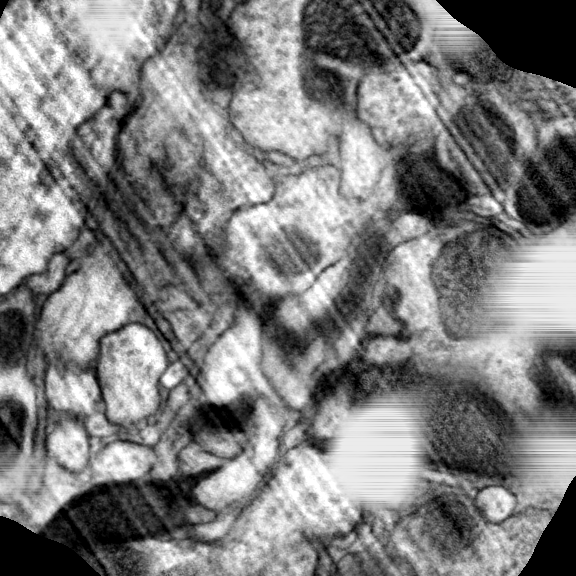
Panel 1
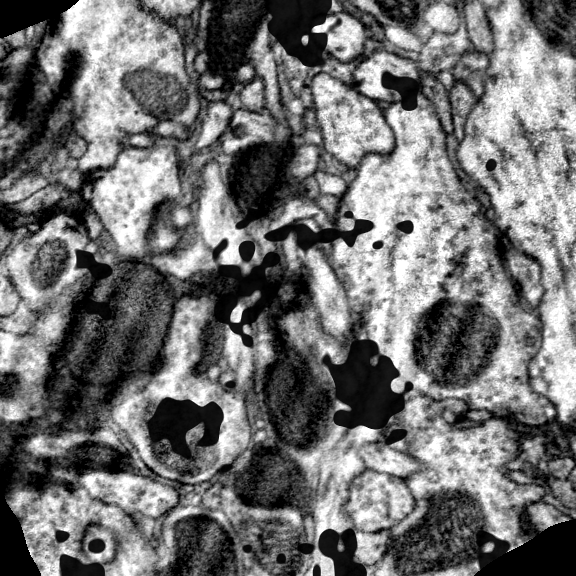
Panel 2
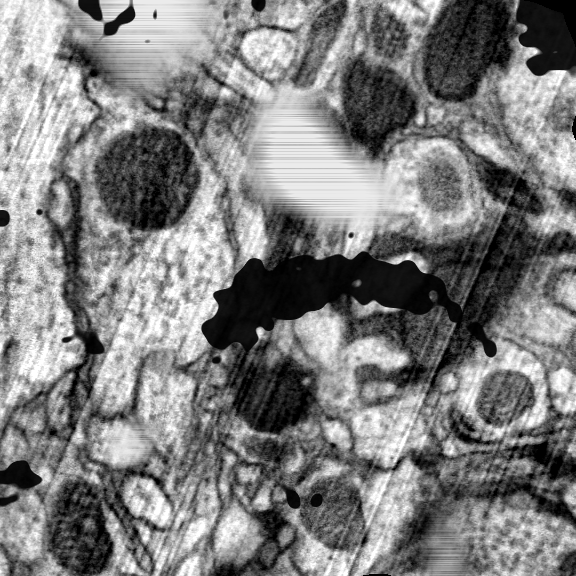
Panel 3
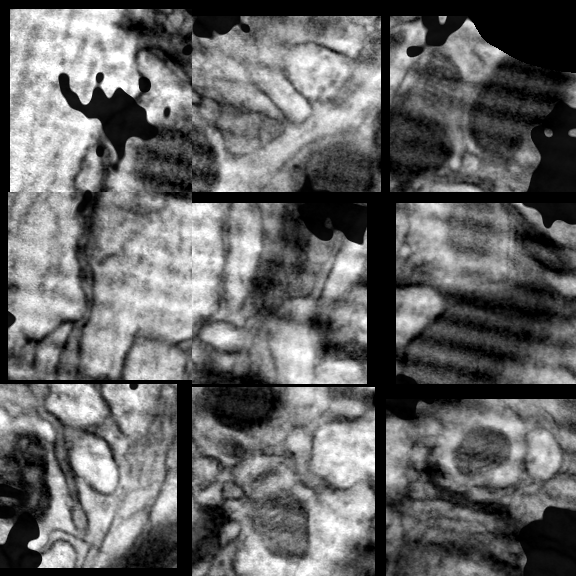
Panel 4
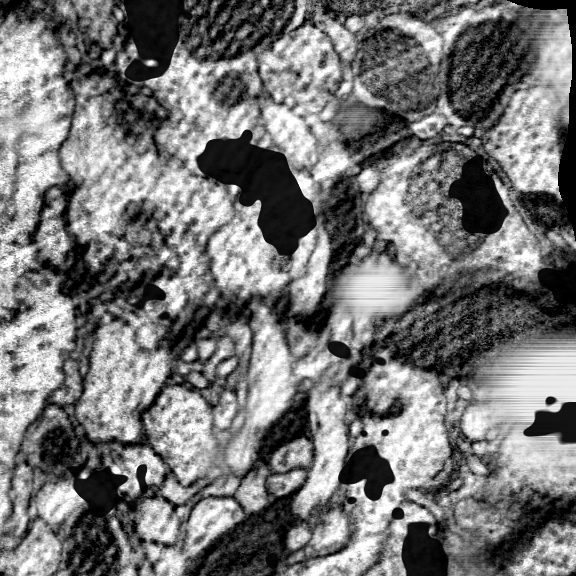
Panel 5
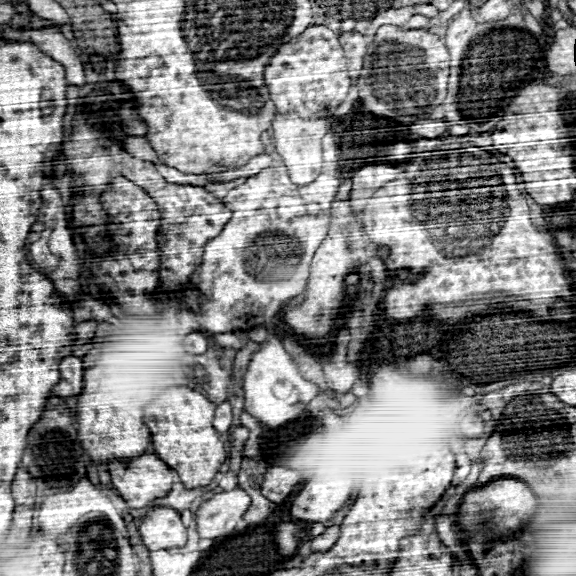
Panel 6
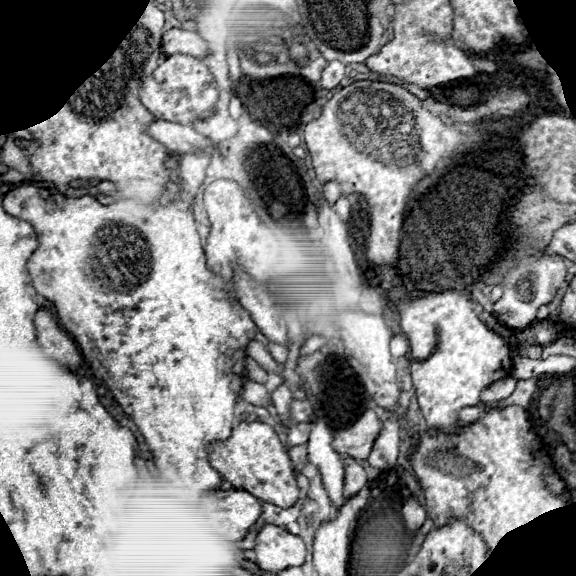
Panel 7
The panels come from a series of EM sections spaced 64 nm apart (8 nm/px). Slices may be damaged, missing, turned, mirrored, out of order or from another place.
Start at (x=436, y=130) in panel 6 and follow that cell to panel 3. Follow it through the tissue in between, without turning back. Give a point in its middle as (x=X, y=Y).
(x=436, y=114)

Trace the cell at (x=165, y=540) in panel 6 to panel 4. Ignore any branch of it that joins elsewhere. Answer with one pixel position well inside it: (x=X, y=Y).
(x=92, y=458)

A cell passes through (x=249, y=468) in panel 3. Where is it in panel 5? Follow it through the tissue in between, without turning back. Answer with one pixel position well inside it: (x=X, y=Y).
(x=253, y=494)

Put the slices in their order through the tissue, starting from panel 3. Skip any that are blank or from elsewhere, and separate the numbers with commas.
3, 4, 2, 7, 5, 1, 6

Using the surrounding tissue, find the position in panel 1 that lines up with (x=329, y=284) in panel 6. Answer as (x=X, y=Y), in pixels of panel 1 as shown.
(x=327, y=302)

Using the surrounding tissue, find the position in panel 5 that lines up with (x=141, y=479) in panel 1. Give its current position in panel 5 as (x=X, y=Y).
(x=240, y=524)

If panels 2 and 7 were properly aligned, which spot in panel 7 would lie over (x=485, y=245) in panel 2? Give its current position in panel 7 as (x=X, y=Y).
(x=100, y=359)

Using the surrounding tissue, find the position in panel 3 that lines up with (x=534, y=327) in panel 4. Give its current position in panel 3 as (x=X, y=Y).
(x=523, y=271)

